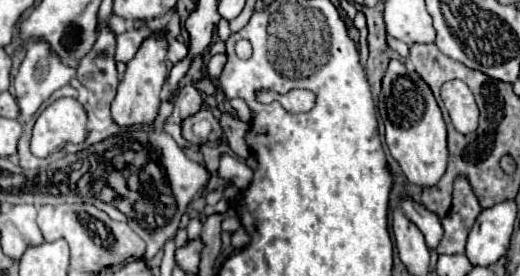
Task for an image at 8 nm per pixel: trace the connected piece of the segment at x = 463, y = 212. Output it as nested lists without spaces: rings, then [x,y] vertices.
[[[458,178],[454,182],[452,208],[442,218],[444,238],[440,246],[436,248],[436,252],[438,254],[464,254],[468,232],[474,226],[480,210],[482,210],[480,202],[478,198],[474,198],[474,192],[470,190],[470,184],[466,182],[466,178]]]

